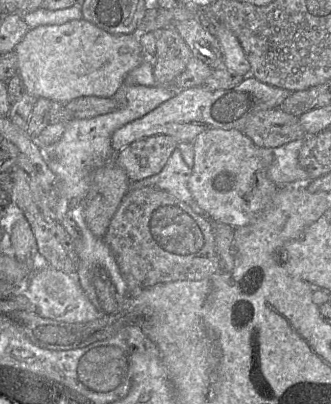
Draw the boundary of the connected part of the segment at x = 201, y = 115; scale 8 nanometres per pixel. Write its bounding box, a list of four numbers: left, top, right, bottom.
[112,76,290,152]

